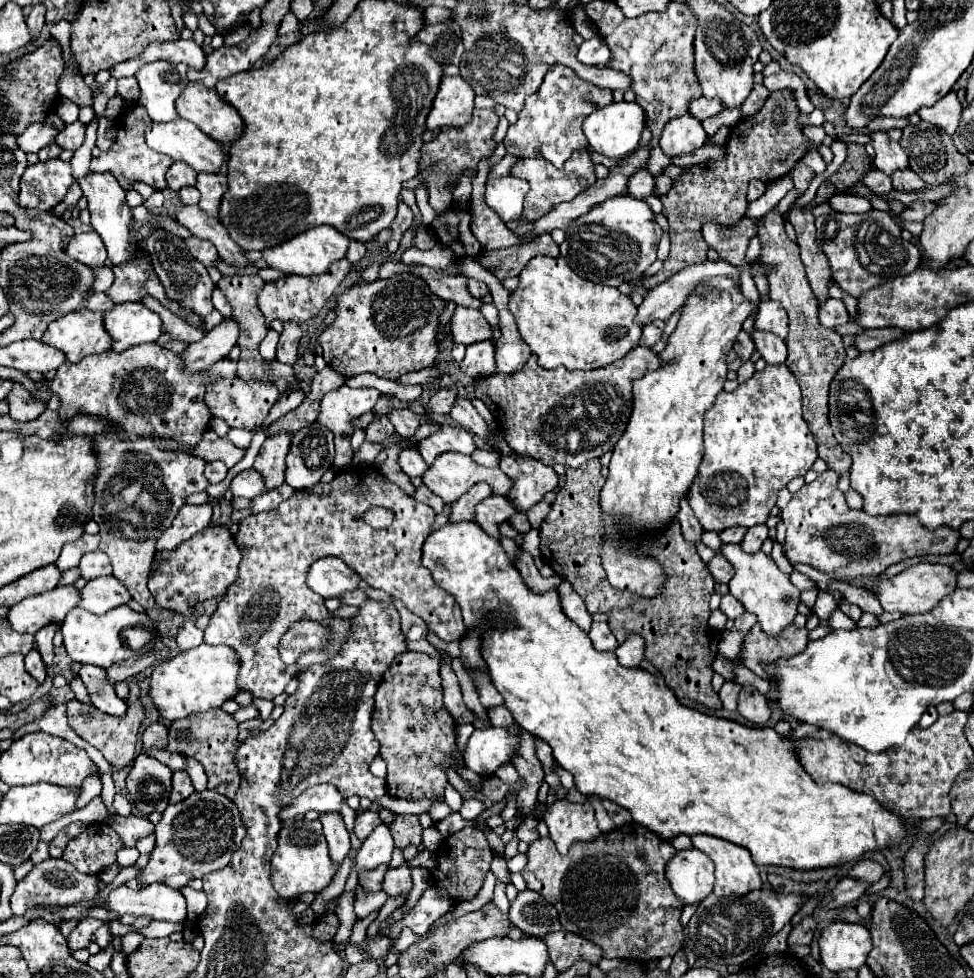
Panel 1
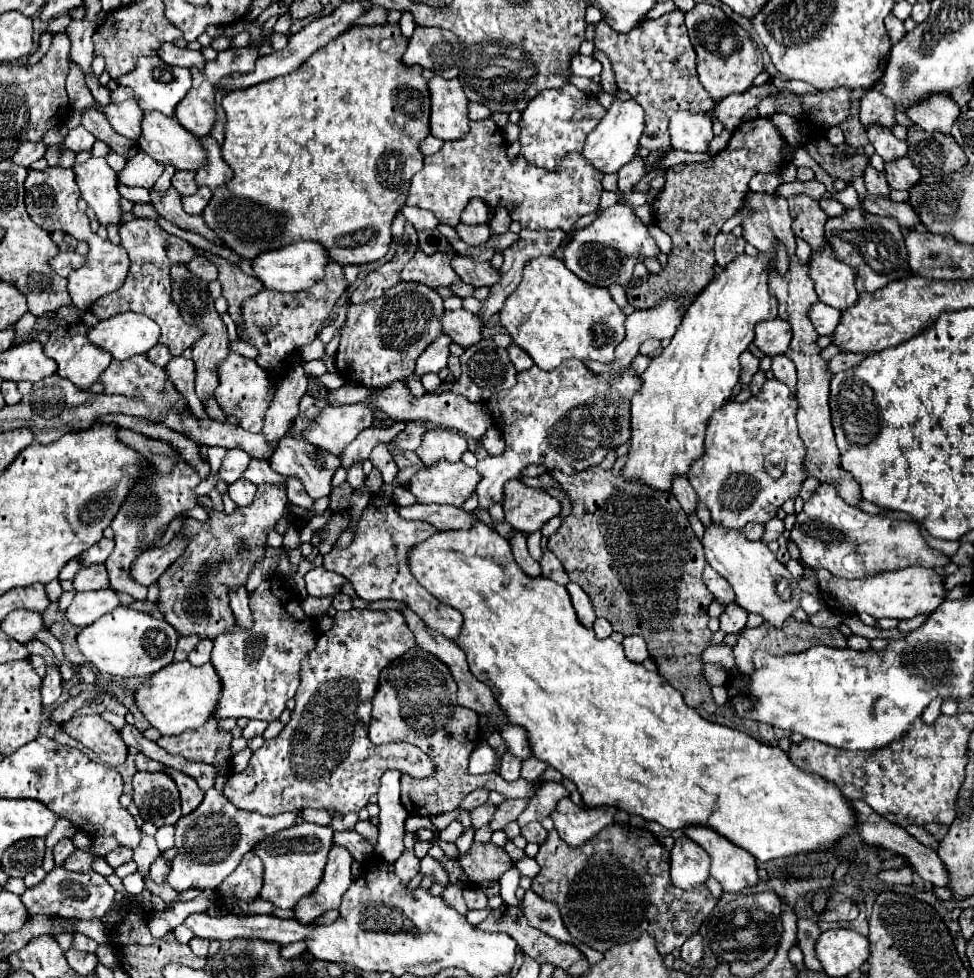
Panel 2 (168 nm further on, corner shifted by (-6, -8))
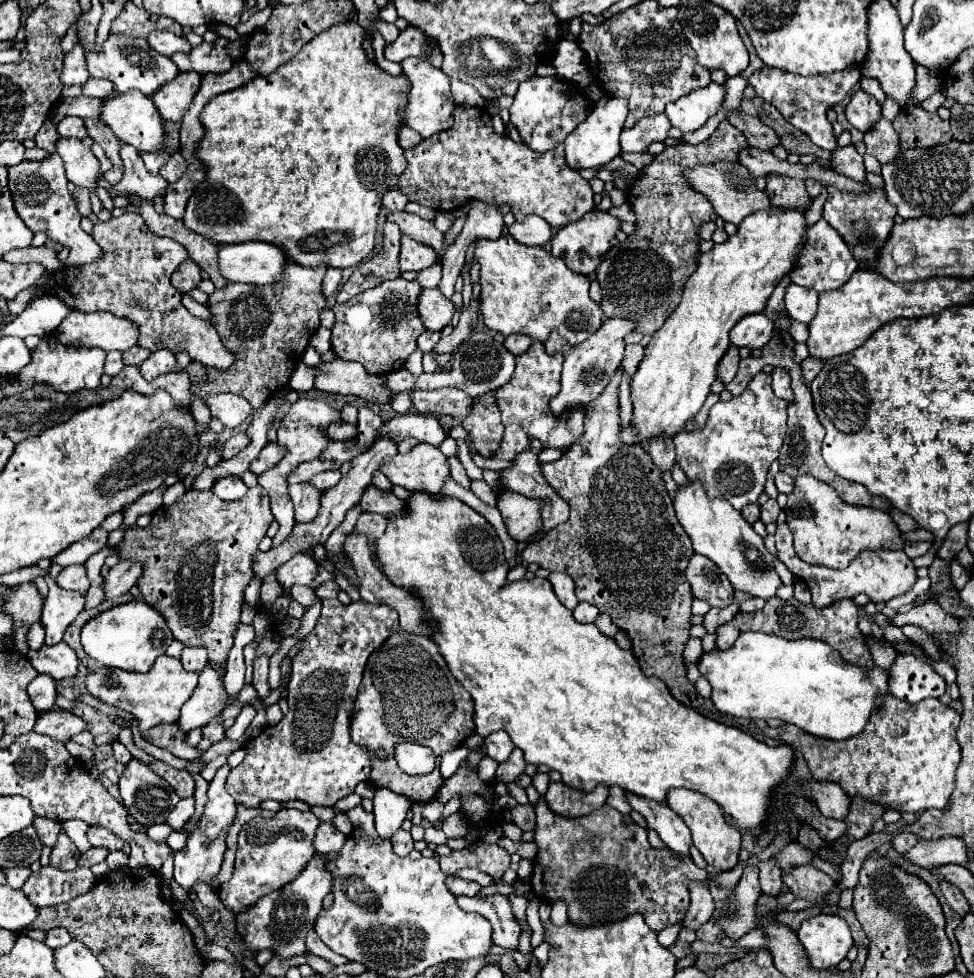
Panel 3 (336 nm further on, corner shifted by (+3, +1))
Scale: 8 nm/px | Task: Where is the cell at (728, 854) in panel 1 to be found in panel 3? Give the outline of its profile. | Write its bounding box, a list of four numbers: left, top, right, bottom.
[665,788,741,870]

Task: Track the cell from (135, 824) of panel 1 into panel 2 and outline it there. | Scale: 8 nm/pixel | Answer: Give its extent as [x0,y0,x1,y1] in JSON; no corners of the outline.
[106,847,132,867]

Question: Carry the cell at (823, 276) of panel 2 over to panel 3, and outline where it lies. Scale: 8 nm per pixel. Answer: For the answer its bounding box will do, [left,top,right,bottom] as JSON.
[791,218,859,292]

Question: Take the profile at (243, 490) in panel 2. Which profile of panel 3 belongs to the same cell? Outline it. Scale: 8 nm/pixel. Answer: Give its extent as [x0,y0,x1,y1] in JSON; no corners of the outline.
[213,476,247,502]

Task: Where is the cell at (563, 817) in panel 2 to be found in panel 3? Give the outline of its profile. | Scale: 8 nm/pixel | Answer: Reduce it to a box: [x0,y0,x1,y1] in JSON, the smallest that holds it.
[545,782,609,818]

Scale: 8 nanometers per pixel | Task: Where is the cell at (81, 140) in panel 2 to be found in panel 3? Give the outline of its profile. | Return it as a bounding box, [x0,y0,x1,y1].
[57,118,87,140]

